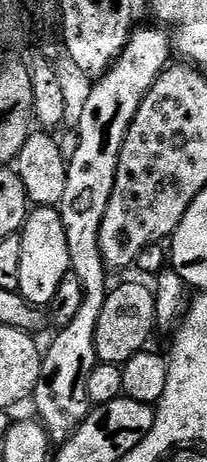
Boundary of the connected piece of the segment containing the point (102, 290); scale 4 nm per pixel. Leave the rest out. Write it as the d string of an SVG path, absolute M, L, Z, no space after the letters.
M152 26L153 28L134 27L125 49L119 54L119 58L107 70L107 74L96 77L92 81L92 88L88 95L87 102L84 103L83 116L75 129L77 135L77 149L73 156L68 157L67 163L67 186L63 186L63 198L59 205L61 221L63 222L63 234L67 234L67 254L69 255L69 267L77 275L79 282L83 282L83 302L79 310L75 313L75 318L66 328L60 329L56 333L57 337L49 344L49 349L44 349L41 358L41 373L39 382L35 386L31 397L31 405L35 411L36 419L40 420L45 427L45 433L49 436L54 445L60 446L65 443L71 434L85 421L87 414L91 410L89 399L87 398L87 377L91 375L91 370L99 361L95 350L95 326L99 326L99 314L103 311L103 302L107 302L111 281L105 277L107 265L101 247L99 246L99 230L103 222L103 214L107 214L107 202L111 202L111 190L115 184L115 174L119 160L119 150L123 148L123 138L127 136L127 130L139 114L139 106L143 98L155 86L155 82L166 68L170 67L171 59L171 36L164 27Z

